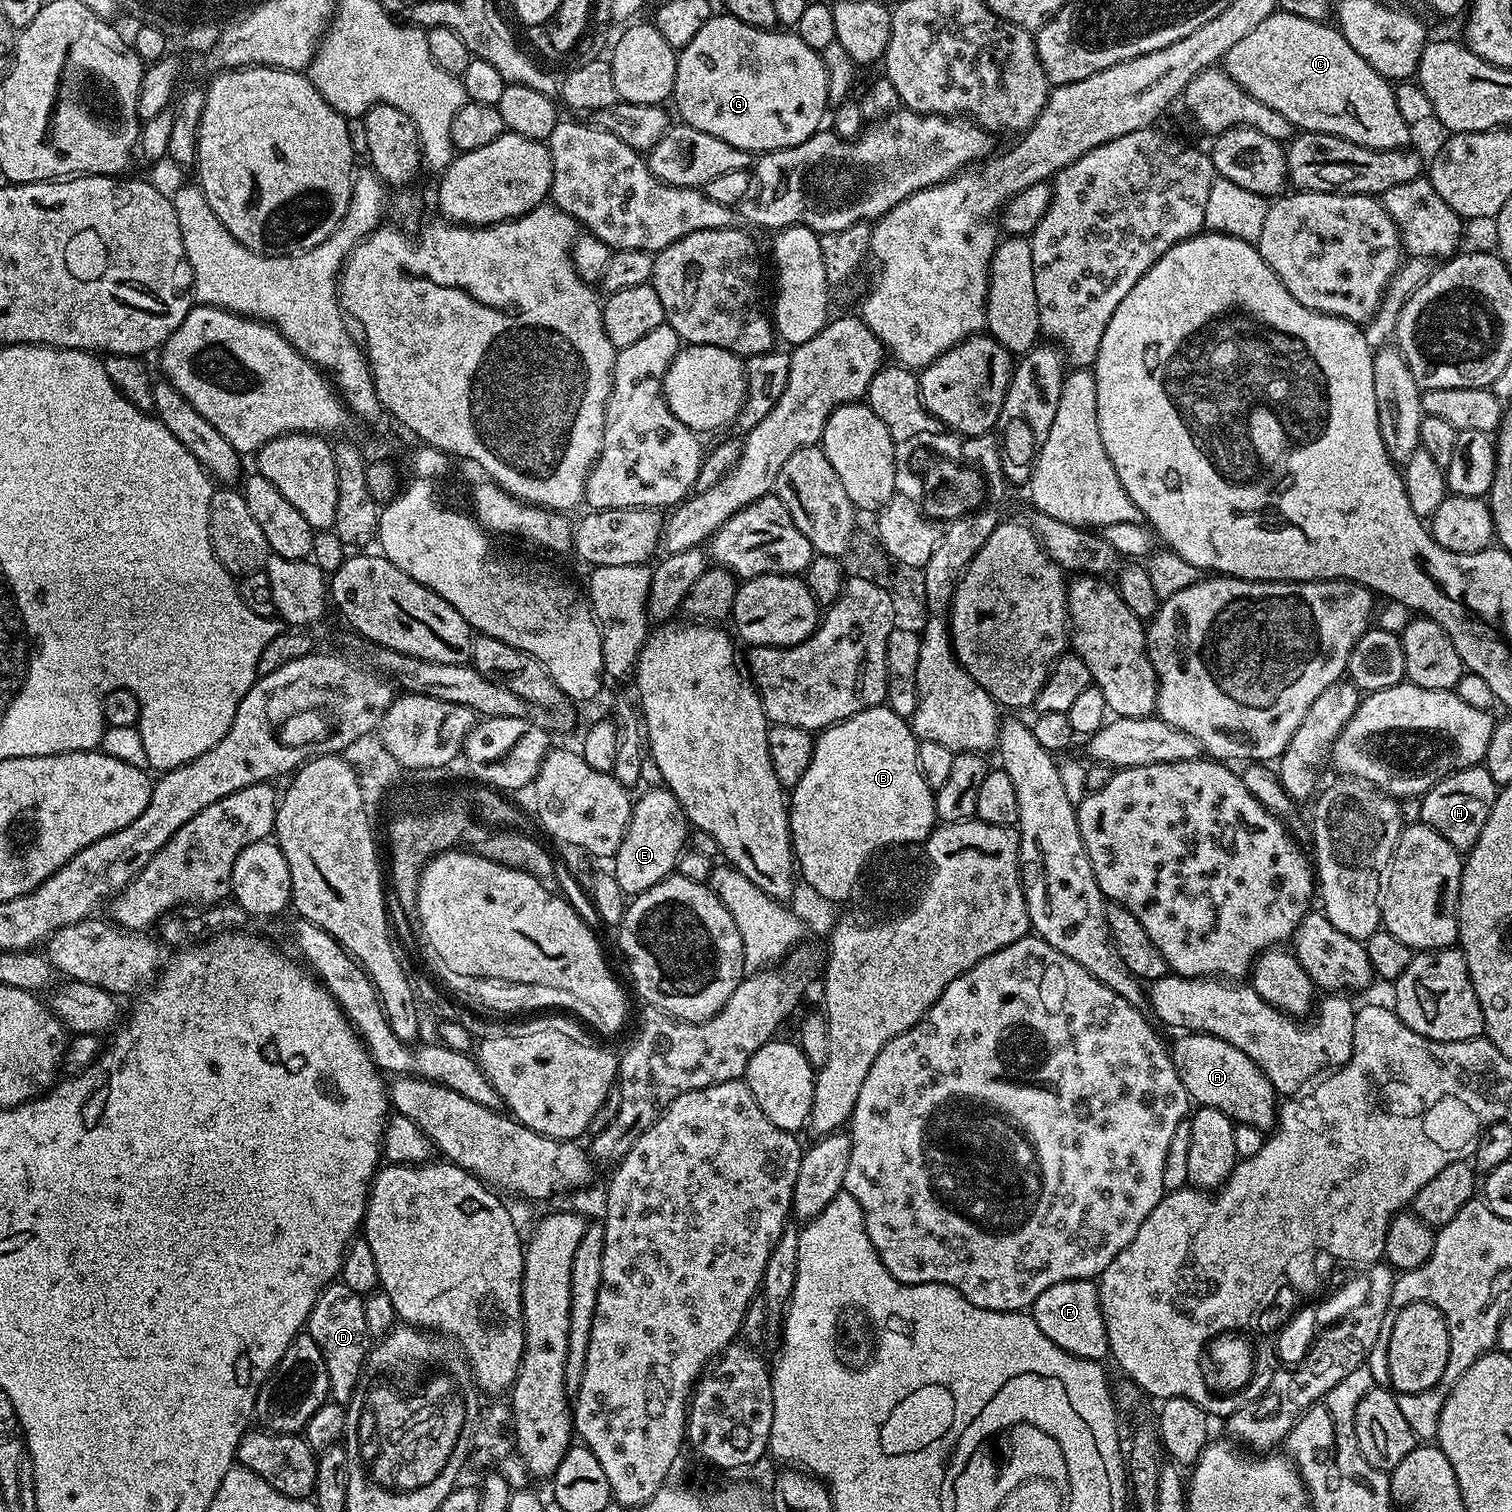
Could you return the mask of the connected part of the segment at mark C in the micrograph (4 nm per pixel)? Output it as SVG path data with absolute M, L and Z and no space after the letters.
M1283 10L1273 12L1266 22L1261 22L1246 38L1230 46L1224 55L1222 67L1228 72L1242 90L1246 90L1258 102L1266 102L1270 110L1278 110L1285 118L1290 118L1293 129L1306 132L1325 132L1338 138L1346 138L1358 146L1366 146L1374 150L1407 149L1408 139L1413 129L1402 118L1398 110L1395 87L1346 38L1339 27L1322 20L1298 18L1298 14L1290 14Z

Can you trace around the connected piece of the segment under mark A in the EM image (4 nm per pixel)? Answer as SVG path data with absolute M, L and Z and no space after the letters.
M1188 1032L1180 1034L1170 1044L1170 1055L1182 1086L1186 1086L1189 1101L1197 1105L1222 1110L1236 1124L1245 1124L1255 1128L1271 1130L1276 1127L1278 1115L1278 1093L1272 1083L1230 1042L1214 1038L1205 1032Z

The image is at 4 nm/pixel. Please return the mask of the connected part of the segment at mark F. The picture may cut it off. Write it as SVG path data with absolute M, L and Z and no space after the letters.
M1095 1279L1067 1280L1046 1286L1046 1290L1042 1290L1042 1294L1038 1294L1033 1302L1030 1315L1038 1330L1042 1330L1042 1334L1046 1334L1054 1346L1083 1360L1103 1361L1109 1355L1100 1289Z

